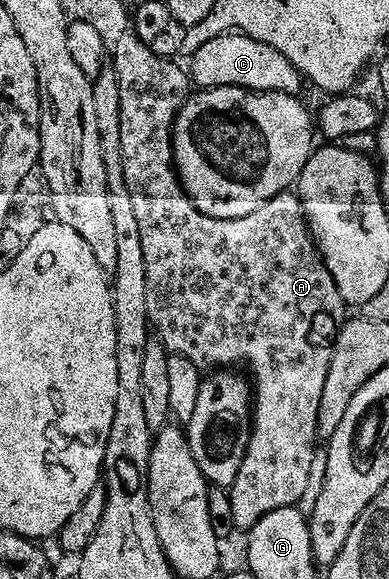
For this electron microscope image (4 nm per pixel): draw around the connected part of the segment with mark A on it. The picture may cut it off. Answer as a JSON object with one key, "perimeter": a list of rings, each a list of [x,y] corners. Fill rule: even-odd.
{"perimeter":[[[128,32],[111,51],[111,67],[119,76],[121,87],[121,159],[125,163],[125,183],[129,187],[129,195],[133,195],[133,211],[137,215],[137,227],[141,227],[141,247],[145,251],[145,291],[149,299],[149,319],[152,330],[169,354],[183,357],[190,365],[196,365],[201,371],[248,365],[252,375],[255,376],[254,384],[257,388],[253,393],[251,446],[248,447],[245,463],[241,463],[241,471],[229,490],[231,517],[235,520],[237,528],[249,531],[258,521],[265,519],[265,515],[278,509],[298,506],[299,500],[306,495],[307,488],[311,485],[311,472],[315,469],[315,444],[320,444],[321,441],[319,436],[321,395],[325,391],[325,379],[329,379],[329,367],[335,354],[335,339],[341,326],[348,320],[349,306],[344,301],[341,291],[337,291],[337,283],[333,283],[333,275],[329,275],[323,258],[319,255],[319,248],[315,246],[315,238],[311,236],[307,216],[303,210],[303,200],[298,192],[277,194],[257,211],[253,211],[253,215],[245,215],[245,219],[213,219],[197,211],[197,207],[187,196],[175,168],[175,120],[179,118],[179,112],[193,92],[193,82],[184,66],[182,68],[167,59],[162,59],[153,50],[155,49],[150,44],[140,40],[134,33]]]}

